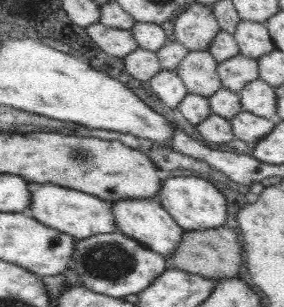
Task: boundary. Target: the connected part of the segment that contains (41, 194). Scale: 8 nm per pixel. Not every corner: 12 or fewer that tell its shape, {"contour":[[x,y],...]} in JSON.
{"contour":[[28,182],[27,213],[76,241],[117,231],[111,202]]}

